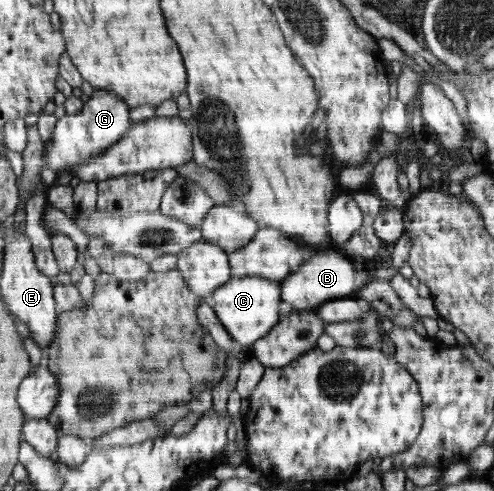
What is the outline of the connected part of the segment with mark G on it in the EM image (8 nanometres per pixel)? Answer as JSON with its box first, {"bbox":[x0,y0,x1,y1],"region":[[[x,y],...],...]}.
{"bbox":[44,89,131,174],"region":[[[94,89],[89,100],[83,104],[78,114],[74,116],[64,115],[58,118],[54,124],[54,132],[50,136],[50,142],[44,144],[44,168],[51,168],[59,174],[66,170],[70,171],[78,162],[84,159],[92,159],[112,147],[114,143],[120,142],[124,134],[131,130],[131,106],[108,90]]]}

